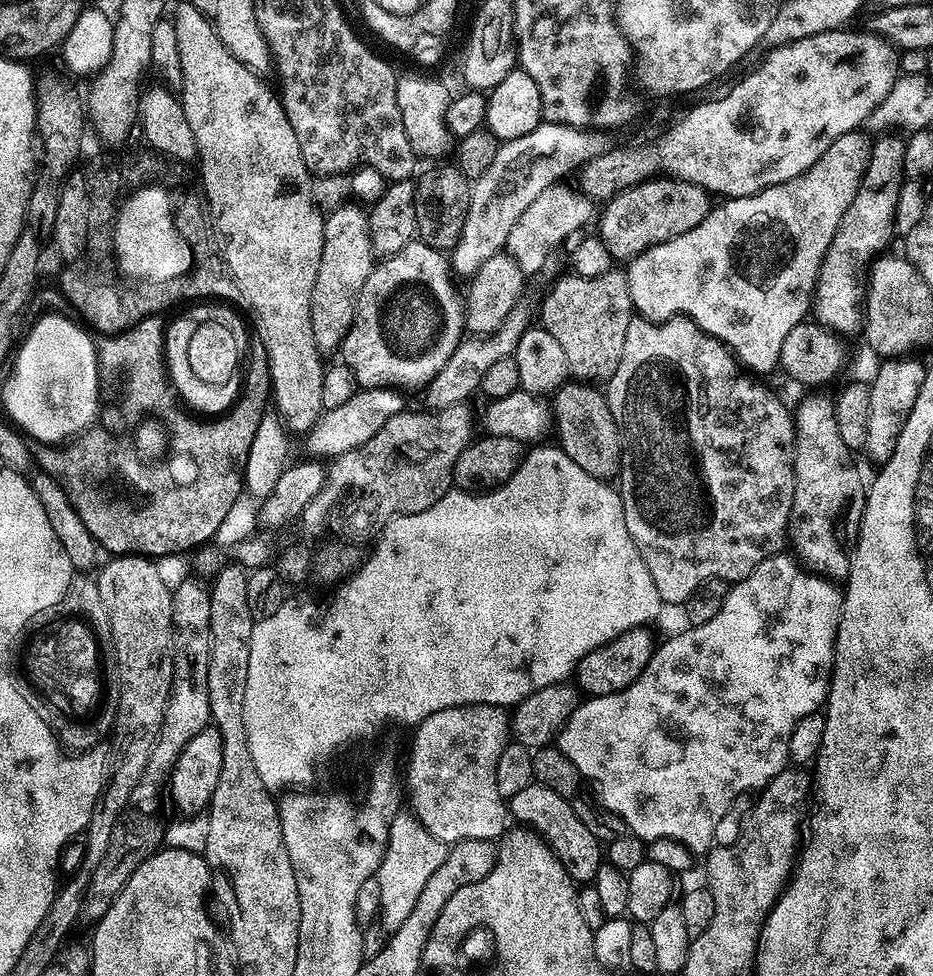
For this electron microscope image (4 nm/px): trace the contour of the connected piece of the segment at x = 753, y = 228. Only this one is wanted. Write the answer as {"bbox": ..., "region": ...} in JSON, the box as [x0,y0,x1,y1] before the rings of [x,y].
{"bbox":[626,130,872,374],"region":[[[857,130],[842,134],[842,138],[835,140],[830,146],[830,150],[826,150],[826,154],[822,154],[822,158],[818,158],[818,162],[814,162],[814,166],[810,166],[810,170],[806,170],[798,178],[794,178],[790,182],[782,182],[778,186],[770,186],[766,190],[756,193],[755,196],[733,196],[725,199],[720,204],[717,203],[694,230],[688,230],[686,234],[680,234],[678,238],[667,240],[650,251],[636,256],[626,268],[633,309],[643,319],[653,322],[665,322],[673,318],[692,320],[701,331],[712,339],[720,341],[749,373],[760,374],[756,372],[772,372],[774,370],[776,372],[780,368],[783,340],[794,330],[794,326],[804,322],[809,313],[813,311],[814,297],[817,295],[820,283],[820,267],[850,202],[854,202],[854,198],[858,194],[871,149],[872,140],[865,131]]]}

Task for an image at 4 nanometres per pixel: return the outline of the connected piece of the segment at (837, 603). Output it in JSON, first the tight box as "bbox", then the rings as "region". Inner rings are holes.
{"bbox":[554,554,844,854],"region":[[[788,554],[766,558],[744,580],[737,580],[729,587],[726,602],[722,602],[722,610],[710,618],[710,622],[702,622],[695,626],[685,627],[685,632],[672,636],[664,645],[653,651],[650,662],[646,662],[646,670],[626,686],[626,690],[618,690],[614,694],[594,696],[577,703],[574,714],[560,729],[554,744],[570,762],[579,770],[585,781],[592,783],[596,791],[595,799],[611,815],[622,818],[626,822],[629,833],[645,842],[658,838],[670,838],[674,842],[682,842],[694,854],[707,854],[712,851],[716,836],[716,827],[724,820],[724,815],[732,808],[732,803],[743,792],[755,793],[764,788],[783,772],[788,759],[788,743],[794,726],[806,714],[819,712],[825,707],[828,698],[828,686],[832,683],[832,659],[836,653],[836,631],[840,621],[840,608],[844,605],[844,597],[839,587],[835,588],[831,579],[809,570],[799,568]]]}

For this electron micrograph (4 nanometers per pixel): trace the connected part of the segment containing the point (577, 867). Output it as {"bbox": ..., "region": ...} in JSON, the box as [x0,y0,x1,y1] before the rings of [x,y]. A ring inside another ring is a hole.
{"bbox":[507,782,602,881],"region":[[[533,782],[530,786],[526,786],[526,790],[514,794],[512,799],[507,801],[507,805],[511,819],[517,825],[544,837],[548,847],[552,849],[558,862],[562,862],[566,874],[570,874],[572,880],[595,881],[602,866],[602,845],[598,838],[594,838],[594,834],[590,834],[586,822],[578,818],[573,801],[569,797],[554,794],[554,790]]]}

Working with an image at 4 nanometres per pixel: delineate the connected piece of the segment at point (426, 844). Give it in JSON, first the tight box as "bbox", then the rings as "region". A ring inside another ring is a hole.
{"bbox":[375,811,449,926],"region":[[[397,811],[393,815],[388,827],[388,845],[380,863],[380,869],[375,878],[378,886],[382,886],[382,906],[380,907],[383,919],[388,919],[392,926],[397,926],[410,914],[430,876],[434,874],[446,858],[449,845],[443,844],[411,811]]]}

